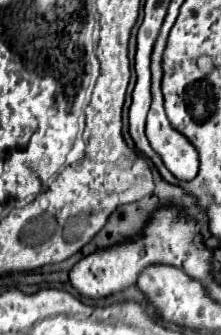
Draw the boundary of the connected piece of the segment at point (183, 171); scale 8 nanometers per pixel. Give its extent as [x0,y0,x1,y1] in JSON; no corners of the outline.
[146,80,198,180]

